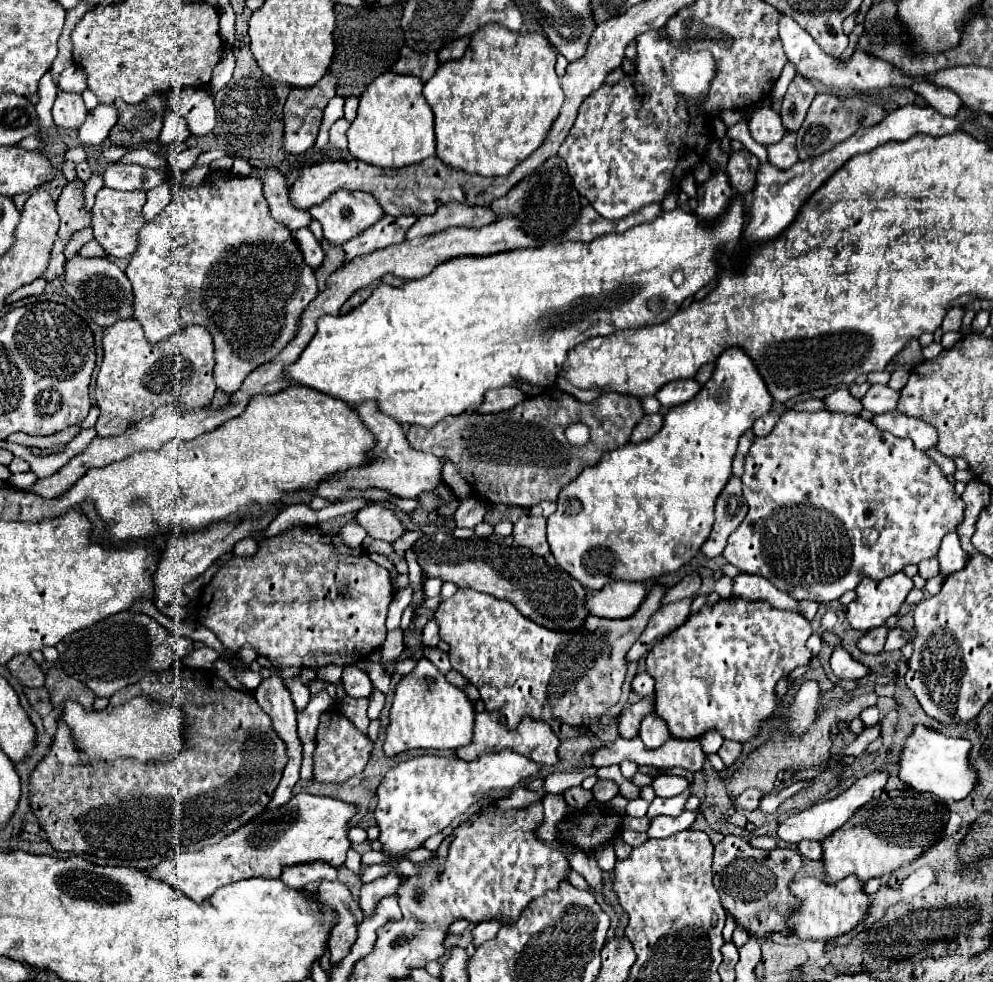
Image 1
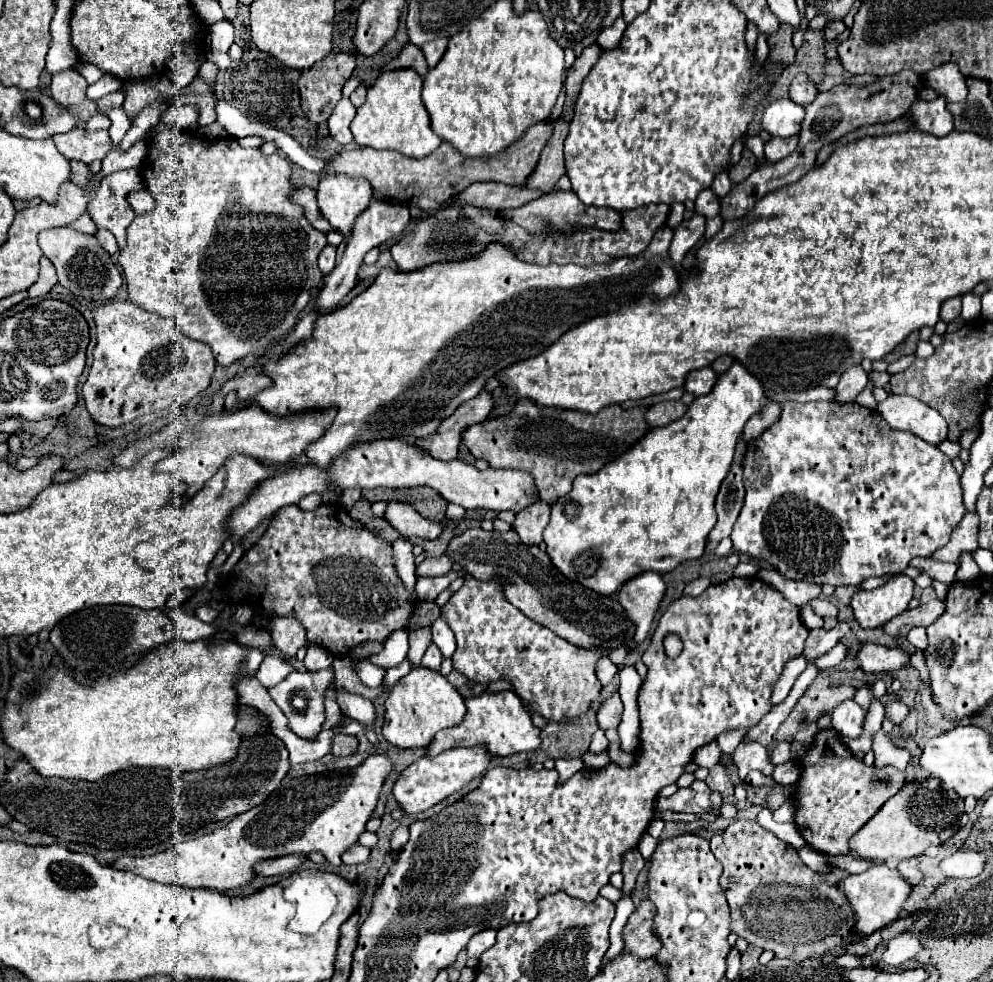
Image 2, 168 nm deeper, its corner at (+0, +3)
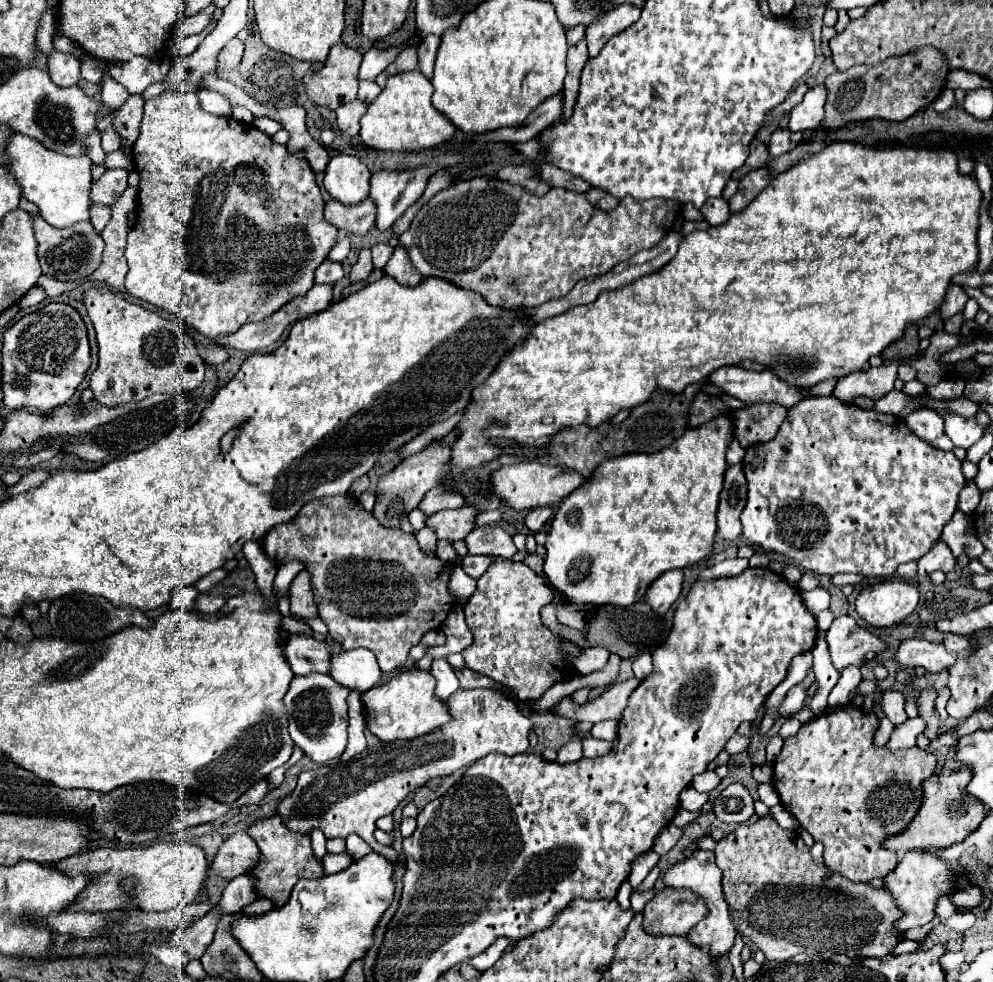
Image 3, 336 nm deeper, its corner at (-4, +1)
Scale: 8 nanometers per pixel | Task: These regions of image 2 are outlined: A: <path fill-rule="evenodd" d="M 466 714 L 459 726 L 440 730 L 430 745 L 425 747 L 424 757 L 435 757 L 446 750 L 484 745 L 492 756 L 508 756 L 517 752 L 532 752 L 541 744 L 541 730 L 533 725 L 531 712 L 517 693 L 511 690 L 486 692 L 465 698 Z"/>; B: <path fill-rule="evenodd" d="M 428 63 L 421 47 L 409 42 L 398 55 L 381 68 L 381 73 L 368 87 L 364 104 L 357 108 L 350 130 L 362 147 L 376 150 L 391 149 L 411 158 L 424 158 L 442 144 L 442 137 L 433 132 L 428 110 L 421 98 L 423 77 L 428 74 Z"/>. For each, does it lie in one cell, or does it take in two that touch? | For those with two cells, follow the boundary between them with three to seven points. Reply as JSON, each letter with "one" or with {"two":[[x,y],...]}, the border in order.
{"A":"one","B":{"two":[[381,73],[391,69],[411,68],[422,77]]}}

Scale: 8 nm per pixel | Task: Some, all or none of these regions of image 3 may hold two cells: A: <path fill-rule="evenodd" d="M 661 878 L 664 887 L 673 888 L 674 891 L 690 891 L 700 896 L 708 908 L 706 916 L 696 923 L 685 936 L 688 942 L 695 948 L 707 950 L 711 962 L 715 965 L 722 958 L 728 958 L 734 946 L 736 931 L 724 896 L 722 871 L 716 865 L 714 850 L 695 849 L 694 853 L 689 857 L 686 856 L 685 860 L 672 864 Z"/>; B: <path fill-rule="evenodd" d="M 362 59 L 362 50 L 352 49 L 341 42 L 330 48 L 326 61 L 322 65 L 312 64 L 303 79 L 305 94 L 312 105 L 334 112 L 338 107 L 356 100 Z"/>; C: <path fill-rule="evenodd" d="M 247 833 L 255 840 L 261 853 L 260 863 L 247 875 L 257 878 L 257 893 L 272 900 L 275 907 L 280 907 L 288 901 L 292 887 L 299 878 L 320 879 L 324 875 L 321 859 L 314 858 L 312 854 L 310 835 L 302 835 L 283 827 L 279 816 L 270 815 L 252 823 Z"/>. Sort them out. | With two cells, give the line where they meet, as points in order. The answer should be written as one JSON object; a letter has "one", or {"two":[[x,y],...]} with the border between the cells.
{"A":"one","B":"one","C":"one"}

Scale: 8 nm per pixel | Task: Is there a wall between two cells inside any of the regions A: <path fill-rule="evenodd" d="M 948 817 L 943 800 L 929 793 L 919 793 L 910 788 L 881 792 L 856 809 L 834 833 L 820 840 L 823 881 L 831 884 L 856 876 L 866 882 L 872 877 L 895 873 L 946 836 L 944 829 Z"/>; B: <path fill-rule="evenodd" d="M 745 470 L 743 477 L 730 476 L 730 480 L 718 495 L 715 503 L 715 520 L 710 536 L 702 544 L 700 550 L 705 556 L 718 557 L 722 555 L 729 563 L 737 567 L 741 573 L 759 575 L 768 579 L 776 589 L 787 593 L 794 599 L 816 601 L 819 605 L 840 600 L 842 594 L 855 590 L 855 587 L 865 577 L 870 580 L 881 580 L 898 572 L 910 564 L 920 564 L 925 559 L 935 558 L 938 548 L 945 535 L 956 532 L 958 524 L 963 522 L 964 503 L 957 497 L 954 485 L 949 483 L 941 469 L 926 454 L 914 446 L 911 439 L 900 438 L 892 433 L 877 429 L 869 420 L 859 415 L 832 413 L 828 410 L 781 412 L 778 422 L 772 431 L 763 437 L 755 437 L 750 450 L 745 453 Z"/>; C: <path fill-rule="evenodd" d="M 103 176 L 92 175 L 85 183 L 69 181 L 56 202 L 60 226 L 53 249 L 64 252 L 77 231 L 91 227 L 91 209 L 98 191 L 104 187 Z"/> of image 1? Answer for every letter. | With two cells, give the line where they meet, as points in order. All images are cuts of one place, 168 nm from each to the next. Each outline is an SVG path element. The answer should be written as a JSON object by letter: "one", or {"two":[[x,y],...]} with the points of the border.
{"A":"one","B":{"two":[[741,478],[742,496],[748,510],[740,524],[729,535],[721,554]]},"C":{"two":[[83,183],[82,197],[84,206],[90,212]]}}

